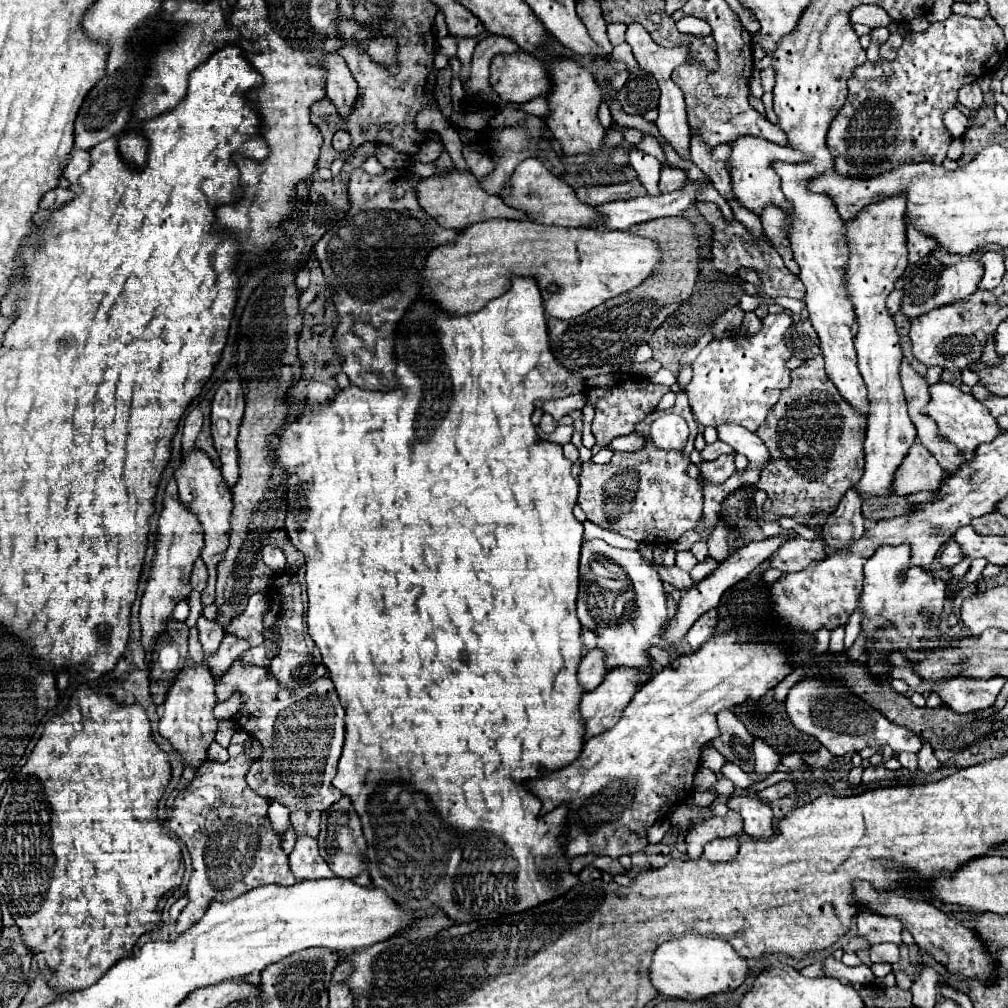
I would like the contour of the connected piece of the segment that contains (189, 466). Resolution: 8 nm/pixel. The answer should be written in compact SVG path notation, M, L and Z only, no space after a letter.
M193 450L187 458L181 460L179 468L175 470L175 480L179 484L179 500L199 518L199 524L203 528L205 546L201 550L201 558L207 564L209 570L209 582L207 588L201 594L203 606L209 606L215 602L215 566L219 564L219 558L223 558L223 550L227 550L227 530L231 530L231 490L221 478L221 470L209 460L209 456L201 450Z

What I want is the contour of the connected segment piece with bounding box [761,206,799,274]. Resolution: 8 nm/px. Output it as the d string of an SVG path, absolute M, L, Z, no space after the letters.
M767 206L761 214L761 224L763 224L763 230L765 230L767 238L771 240L773 248L781 254L785 266L793 274L799 274L799 266L791 254L791 244L787 242L787 222L783 222L783 218L785 218L785 212L781 212L777 206Z

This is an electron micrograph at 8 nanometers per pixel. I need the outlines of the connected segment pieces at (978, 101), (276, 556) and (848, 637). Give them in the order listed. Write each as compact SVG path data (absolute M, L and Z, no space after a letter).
M977 82L973 84L965 84L959 88L959 102L963 106L967 106L969 110L977 110L983 106L983 92L979 88Z
M265 546L261 550L261 558L263 562L273 570L273 572L281 572L285 570L285 556L277 546Z
M857 608L857 610L851 614L849 622L845 625L845 650L851 648L851 644L853 644L855 638L859 636L859 632L861 632L861 618L863 618L861 608Z

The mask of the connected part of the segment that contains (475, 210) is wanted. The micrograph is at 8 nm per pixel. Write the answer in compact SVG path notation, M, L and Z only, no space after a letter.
M449 172L445 176L432 176L422 179L416 186L417 198L419 204L423 206L423 210L427 214L431 214L431 218L435 218L435 222L439 222L439 226L451 228L451 230L463 230L469 224L477 224L477 222L485 222L491 218L511 218L511 220L523 220L525 212L509 208L505 202L501 202L499 196L487 194L477 178L469 172Z

